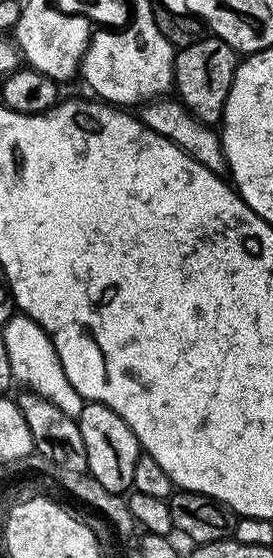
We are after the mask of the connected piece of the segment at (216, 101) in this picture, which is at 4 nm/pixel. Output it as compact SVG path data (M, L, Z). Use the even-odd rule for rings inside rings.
M204 35L197 43L182 46L175 54L173 89L178 100L197 119L212 127L218 126L222 122L225 103L229 99L229 87L233 87L233 75L240 60L240 54L229 47L229 43L214 35Z

